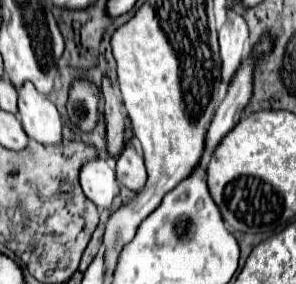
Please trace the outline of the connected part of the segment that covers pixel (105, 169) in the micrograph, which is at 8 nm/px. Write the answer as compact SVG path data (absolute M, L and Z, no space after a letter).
M105 159L89 161L81 167L81 189L87 199L91 199L99 209L111 207L121 187L115 179L113 167Z

